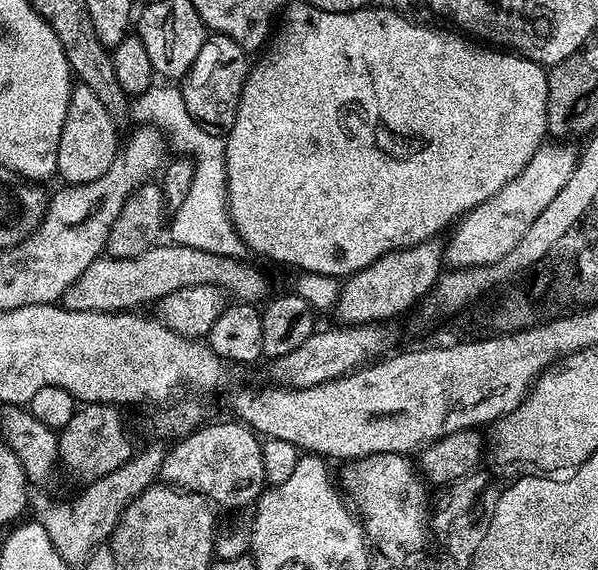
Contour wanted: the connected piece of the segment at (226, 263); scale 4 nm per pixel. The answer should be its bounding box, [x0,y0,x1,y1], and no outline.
[63,242,267,312]

